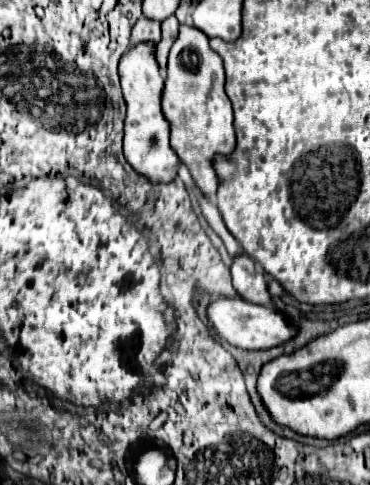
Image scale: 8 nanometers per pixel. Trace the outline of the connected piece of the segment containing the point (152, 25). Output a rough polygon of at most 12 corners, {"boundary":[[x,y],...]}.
{"boundary":[[140,18],[132,28],[130,46],[156,46],[160,24]]}

